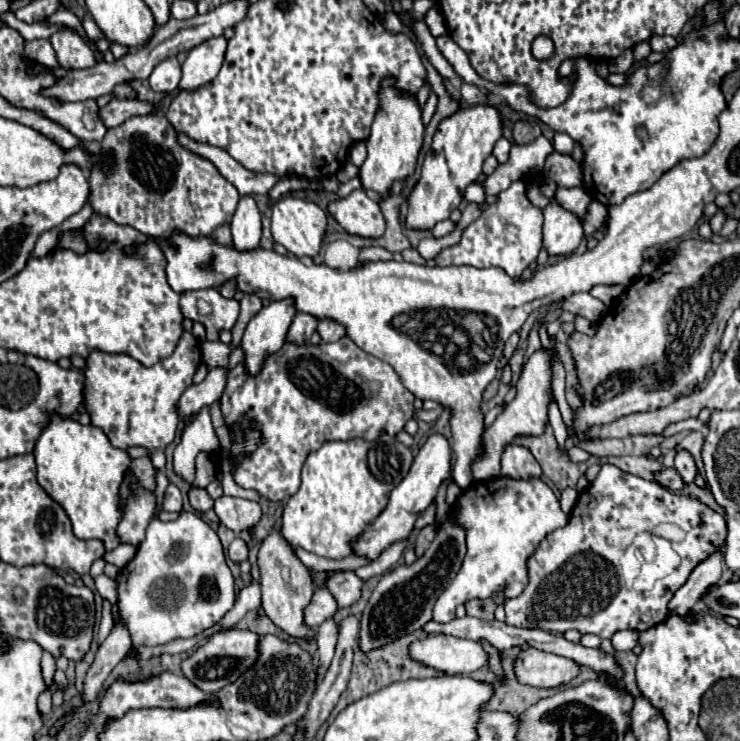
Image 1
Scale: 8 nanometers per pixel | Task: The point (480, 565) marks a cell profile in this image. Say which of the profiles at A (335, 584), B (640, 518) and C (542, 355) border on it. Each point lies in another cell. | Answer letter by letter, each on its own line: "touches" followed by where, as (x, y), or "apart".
A: apart
B: touches (531, 554)
C: touches (486, 479)

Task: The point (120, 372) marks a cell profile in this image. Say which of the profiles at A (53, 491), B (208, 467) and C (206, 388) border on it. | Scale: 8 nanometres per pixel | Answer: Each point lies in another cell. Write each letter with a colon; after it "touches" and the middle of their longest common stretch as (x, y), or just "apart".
A: touches (106, 436)
B: apart
C: touches (179, 400)

